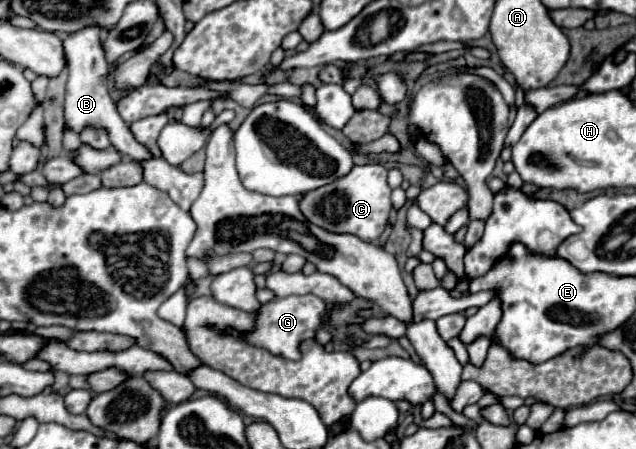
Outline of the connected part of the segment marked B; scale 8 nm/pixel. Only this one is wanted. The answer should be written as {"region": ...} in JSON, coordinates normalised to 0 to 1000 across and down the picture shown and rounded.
{"region":[[[143,56],[140,65],[124,65],[121,73],[108,73],[108,82],[99,91],[99,105],[105,127],[105,149],[108,149],[108,180],[102,203],[102,278],[121,296],[137,278],[165,283],[171,292],[175,318],[193,345],[212,359],[241,354],[241,341],[228,332],[228,323],[215,318],[215,310],[209,305],[200,274],[190,265],[190,256],[184,252],[184,238],[175,225],[171,185],[165,176],[171,163],[171,140],[165,136],[165,122],[159,109],[159,60]]]}

